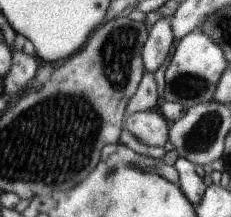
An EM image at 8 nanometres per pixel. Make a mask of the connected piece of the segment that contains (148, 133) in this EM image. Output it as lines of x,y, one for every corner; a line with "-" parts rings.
138,111
127,114
124,128
147,146
166,146
170,123
158,111

